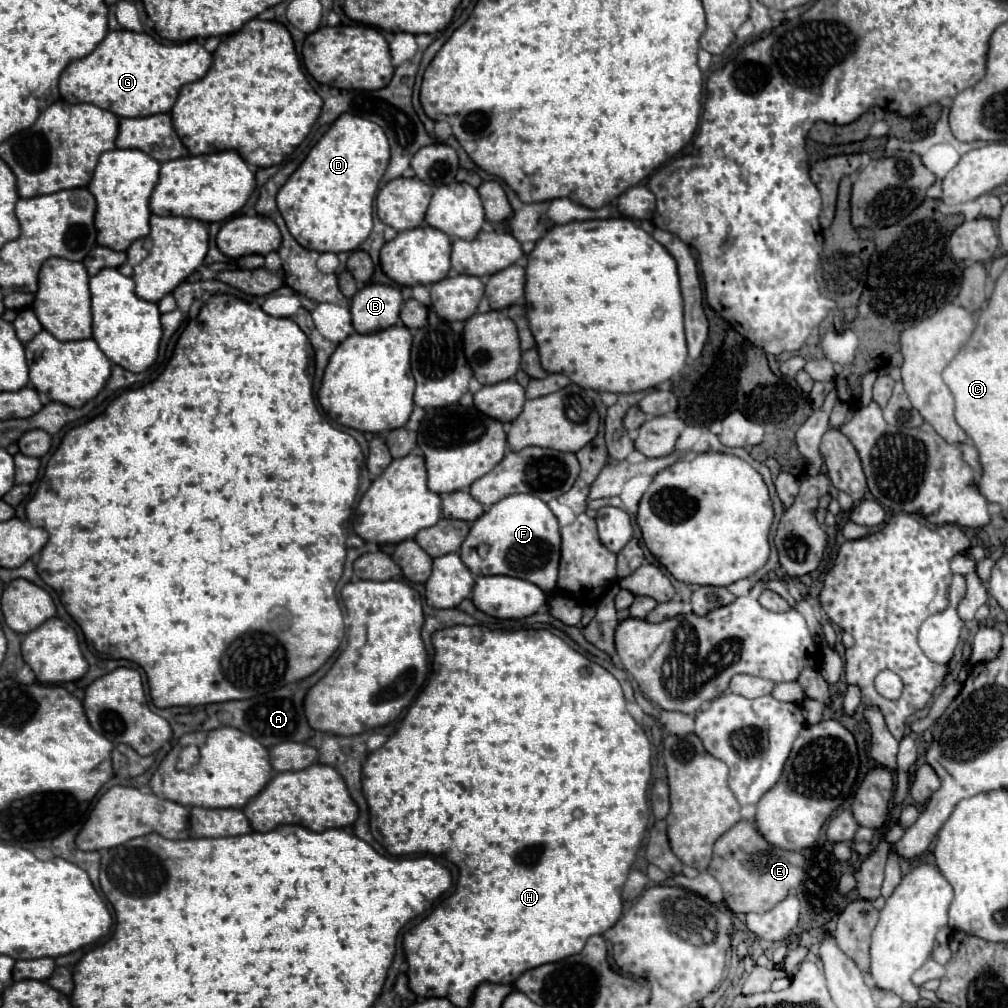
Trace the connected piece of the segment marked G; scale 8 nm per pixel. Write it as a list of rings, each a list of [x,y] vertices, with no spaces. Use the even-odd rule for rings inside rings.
[[[118,30],[110,32],[102,44],[94,48],[92,54],[86,58],[74,60],[66,66],[66,70],[60,76],[60,94],[68,104],[80,104],[88,102],[94,106],[100,106],[104,110],[112,110],[120,118],[138,118],[148,114],[168,114],[178,98],[178,92],[184,84],[200,80],[212,66],[212,54],[204,50],[202,44],[196,40],[182,42],[182,44],[160,44],[148,34],[138,34],[130,30]]]

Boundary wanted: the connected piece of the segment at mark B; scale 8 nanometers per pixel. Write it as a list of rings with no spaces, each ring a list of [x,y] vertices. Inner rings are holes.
[[[368,284],[356,292],[350,304],[354,330],[360,334],[378,332],[398,322],[402,294],[394,286]]]

